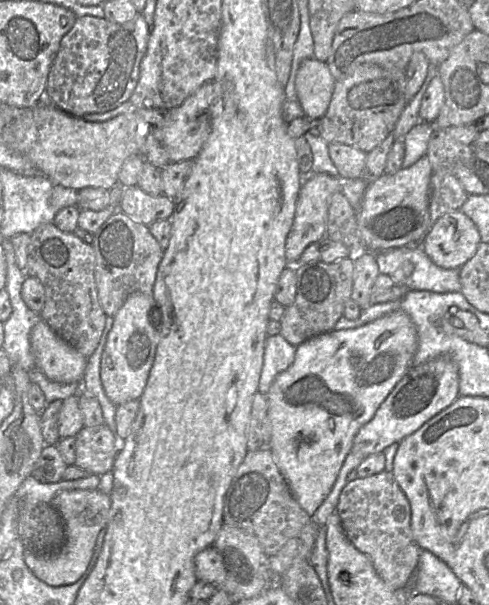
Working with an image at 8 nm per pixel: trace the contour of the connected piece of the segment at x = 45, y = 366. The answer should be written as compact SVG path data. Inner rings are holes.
M43 319L31 331L31 348L36 367L48 379L65 384L82 382L87 358L63 340Z

